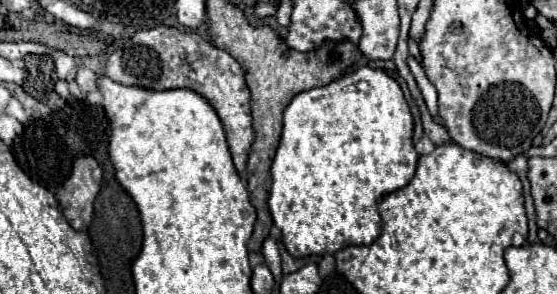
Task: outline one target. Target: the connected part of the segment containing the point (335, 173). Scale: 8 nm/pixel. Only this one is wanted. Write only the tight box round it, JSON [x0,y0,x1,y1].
[270,65,418,258]

